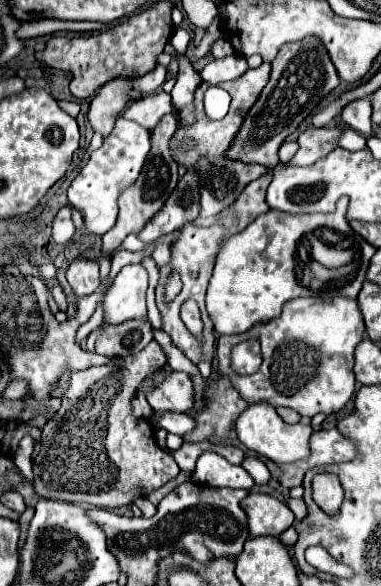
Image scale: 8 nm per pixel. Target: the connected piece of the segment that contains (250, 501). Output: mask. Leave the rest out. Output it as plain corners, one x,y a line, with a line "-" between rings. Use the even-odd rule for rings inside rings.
249,494
241,502
241,508
247,514
251,536
279,536
295,520
287,504
269,494

